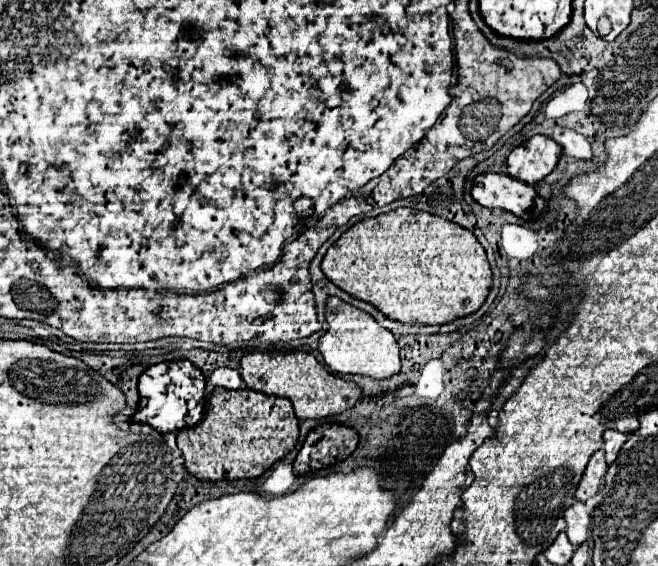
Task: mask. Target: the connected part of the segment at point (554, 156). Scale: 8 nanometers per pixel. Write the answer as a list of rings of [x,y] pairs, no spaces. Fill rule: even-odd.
[[[535,135],[511,151],[507,159],[507,171],[511,177],[523,183],[537,185],[557,167],[559,159],[559,143],[555,143],[551,137]]]

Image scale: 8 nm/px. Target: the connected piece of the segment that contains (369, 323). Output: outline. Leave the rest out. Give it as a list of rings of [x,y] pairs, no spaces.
[[[331,297],[327,303],[327,323],[329,331],[319,339],[319,351],[331,371],[365,375],[373,379],[387,379],[399,373],[399,345],[393,333],[383,329],[371,315],[349,303],[343,303],[339,297]]]

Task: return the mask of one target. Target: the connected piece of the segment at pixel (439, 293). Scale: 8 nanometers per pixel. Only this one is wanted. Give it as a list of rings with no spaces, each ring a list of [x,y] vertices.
[[[407,207],[355,223],[327,249],[321,269],[331,283],[353,297],[371,303],[385,317],[419,325],[445,325],[475,313],[485,303],[489,289],[493,287],[493,273],[485,249],[471,231],[443,217],[433,217]]]

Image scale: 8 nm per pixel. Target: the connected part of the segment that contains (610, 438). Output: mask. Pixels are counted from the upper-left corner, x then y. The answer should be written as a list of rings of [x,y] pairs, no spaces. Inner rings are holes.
[[[607,429],[607,431],[605,431],[605,435],[603,435],[603,439],[605,439],[603,451],[605,451],[607,463],[613,463],[613,461],[615,461],[617,453],[619,453],[621,445],[627,441],[627,437],[629,437],[629,435],[625,435],[625,433],[621,433],[621,431],[615,431],[615,429]]]

